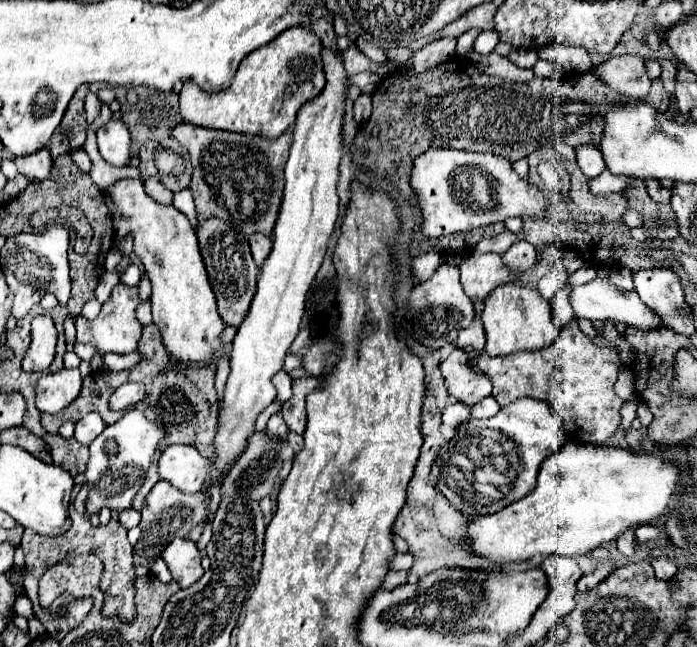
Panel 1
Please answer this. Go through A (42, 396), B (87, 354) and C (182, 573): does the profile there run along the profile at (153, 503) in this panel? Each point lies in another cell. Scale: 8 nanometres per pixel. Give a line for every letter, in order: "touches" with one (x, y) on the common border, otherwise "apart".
A: apart
B: apart
C: touches (171, 542)

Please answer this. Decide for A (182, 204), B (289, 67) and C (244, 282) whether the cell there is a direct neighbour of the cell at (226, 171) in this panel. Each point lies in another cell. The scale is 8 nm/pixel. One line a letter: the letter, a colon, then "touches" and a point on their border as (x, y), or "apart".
A: touches (194, 204)
B: touches (236, 132)
C: touches (227, 223)

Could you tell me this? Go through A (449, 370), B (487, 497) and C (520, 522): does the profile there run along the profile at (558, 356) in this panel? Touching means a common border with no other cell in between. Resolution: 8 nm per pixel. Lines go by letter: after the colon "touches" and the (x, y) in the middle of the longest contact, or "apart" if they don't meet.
A: touches (486, 376)
B: touches (548, 404)
C: touches (585, 442)

